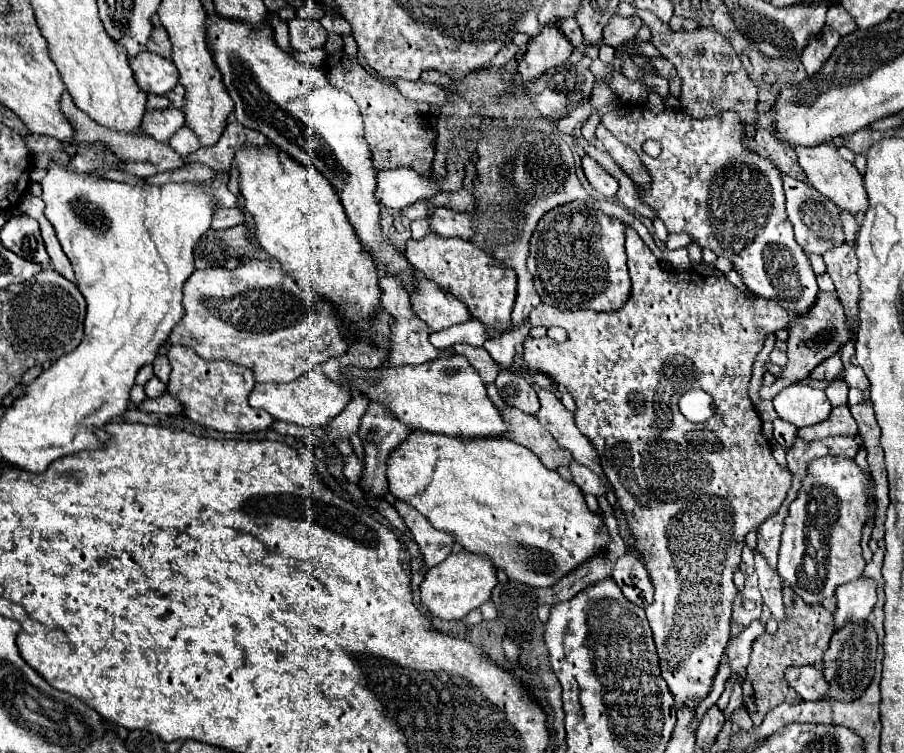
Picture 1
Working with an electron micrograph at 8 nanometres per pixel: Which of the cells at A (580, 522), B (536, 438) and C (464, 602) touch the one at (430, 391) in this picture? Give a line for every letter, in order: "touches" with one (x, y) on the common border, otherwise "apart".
A: touches (436, 432)
B: touches (506, 422)
C: apart

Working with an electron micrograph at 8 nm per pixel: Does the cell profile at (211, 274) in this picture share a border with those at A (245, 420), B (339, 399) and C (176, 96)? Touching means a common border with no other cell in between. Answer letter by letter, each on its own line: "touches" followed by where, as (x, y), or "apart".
A: touches (216, 360)
B: touches (288, 381)
C: apart

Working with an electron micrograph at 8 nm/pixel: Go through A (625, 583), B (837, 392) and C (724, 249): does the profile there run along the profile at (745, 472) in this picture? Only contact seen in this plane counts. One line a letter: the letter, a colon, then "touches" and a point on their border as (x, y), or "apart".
A: touches (647, 575)
B: apart
C: touches (778, 304)

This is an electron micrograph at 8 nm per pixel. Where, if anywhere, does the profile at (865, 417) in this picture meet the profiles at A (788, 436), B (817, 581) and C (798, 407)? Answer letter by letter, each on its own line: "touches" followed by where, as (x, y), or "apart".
A: apart
B: touches (873, 485)
C: apart

